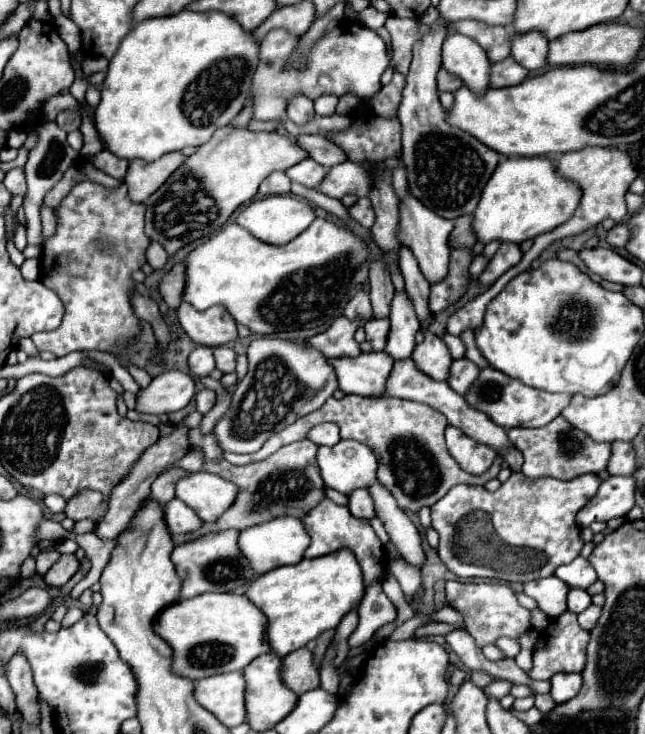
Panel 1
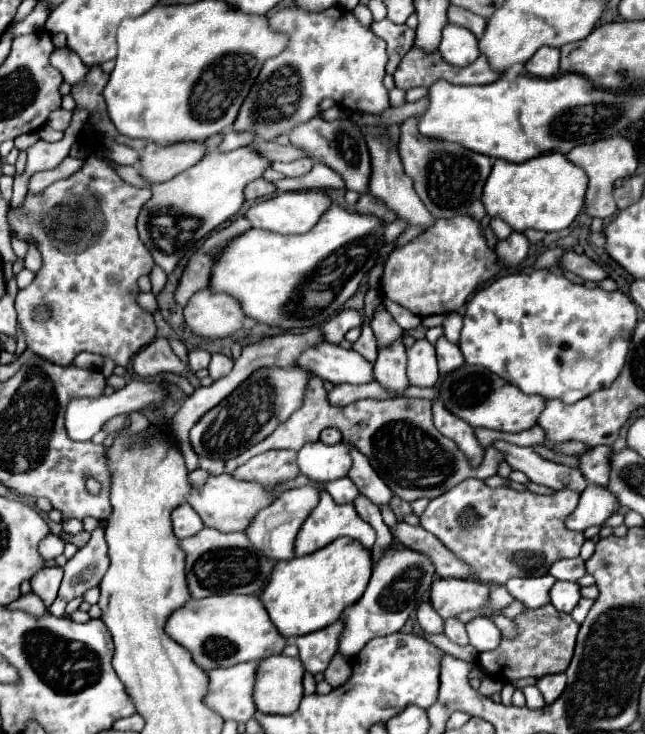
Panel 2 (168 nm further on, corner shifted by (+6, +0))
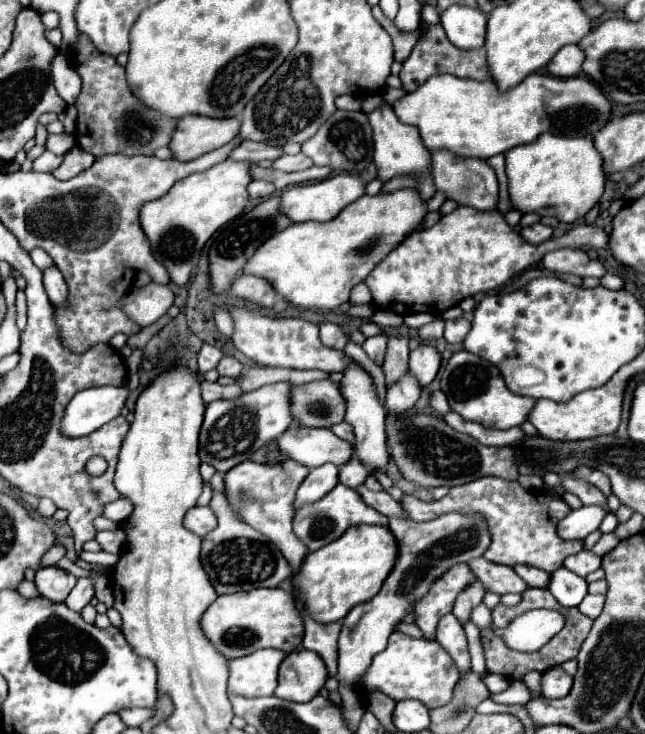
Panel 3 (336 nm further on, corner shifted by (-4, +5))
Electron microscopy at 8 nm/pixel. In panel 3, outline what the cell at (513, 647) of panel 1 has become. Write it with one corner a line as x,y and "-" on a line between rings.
478,604
472,612
472,622
478,626
478,628
486,628
490,624
490,608
486,608
486,604

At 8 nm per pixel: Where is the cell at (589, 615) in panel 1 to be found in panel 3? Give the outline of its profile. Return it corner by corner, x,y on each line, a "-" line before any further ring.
588,594
578,606
578,610
590,618
598,618
602,608
604,608
604,596
594,596
594,594

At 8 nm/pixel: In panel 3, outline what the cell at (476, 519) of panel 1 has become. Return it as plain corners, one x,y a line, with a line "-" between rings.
480,478
462,486
450,488
450,492
434,502
424,502
414,498
412,494
404,494
400,500
408,518
416,522
438,518
446,512
464,512
464,514
482,514
488,522
492,544
486,550
484,558
504,566
528,564
546,572
554,572
562,566
564,558
570,554
578,554
582,550
580,540
562,540
556,534
556,524
570,512
570,506
560,498
534,494
524,490
518,482
506,482
502,478

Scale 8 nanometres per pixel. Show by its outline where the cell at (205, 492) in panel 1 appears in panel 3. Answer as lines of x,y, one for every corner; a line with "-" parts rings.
246,460
226,472
226,498
230,508
254,530
262,532
264,536
274,540
274,544
278,544
280,552
286,556
286,560
290,560
292,574
300,570
308,554
308,548
292,532
292,504
296,498
296,490
306,476
308,468
294,460
284,460
282,464
262,464

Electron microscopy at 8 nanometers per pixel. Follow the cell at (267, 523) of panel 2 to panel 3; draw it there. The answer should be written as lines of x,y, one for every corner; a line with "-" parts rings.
322,464
318,468
312,468
302,486
296,494
296,508
300,508
304,502
316,502
322,496
326,496
334,486
338,484
338,466
334,464

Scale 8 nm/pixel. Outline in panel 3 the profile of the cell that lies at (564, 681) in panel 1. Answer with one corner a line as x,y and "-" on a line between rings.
560,666
548,668
542,674
542,696
544,698
564,698
572,688
572,676
568,676

